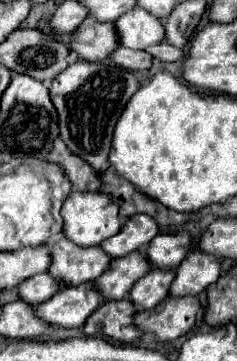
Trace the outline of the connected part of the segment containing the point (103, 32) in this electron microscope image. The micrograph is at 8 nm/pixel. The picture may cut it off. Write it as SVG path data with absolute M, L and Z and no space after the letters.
M91 16L85 18L83 24L71 34L69 42L71 52L75 52L79 60L87 62L109 58L117 46L119 40L115 40L115 28L111 28L111 24L91 20Z

